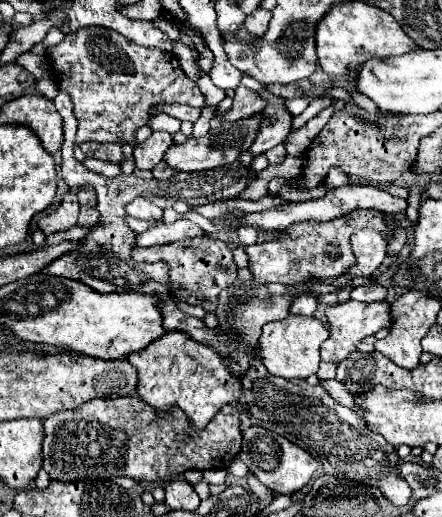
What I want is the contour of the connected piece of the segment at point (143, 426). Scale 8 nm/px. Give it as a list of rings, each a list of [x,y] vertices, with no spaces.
[[[138,396],[94,398],[80,408],[64,410],[44,420],[42,468],[52,480],[130,476],[136,482],[170,482],[186,470],[228,468],[240,452],[240,412],[224,406],[202,432],[192,432],[180,408],[160,416]]]

